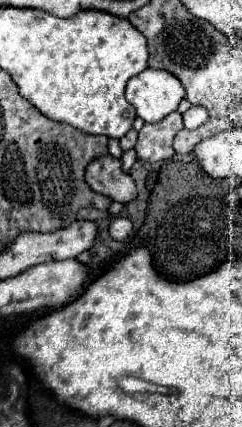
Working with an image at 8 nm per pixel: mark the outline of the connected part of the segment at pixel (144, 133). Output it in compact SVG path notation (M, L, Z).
M171 112L169 116L155 124L145 124L139 130L139 140L135 144L139 160L157 162L173 158L175 156L173 140L179 130L183 130L183 118L179 112Z

